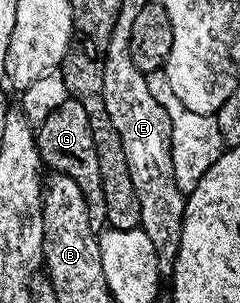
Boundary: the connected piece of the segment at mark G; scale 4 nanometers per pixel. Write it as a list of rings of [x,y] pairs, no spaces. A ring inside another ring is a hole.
[[[67,99],[37,126],[36,136],[43,166],[47,170],[68,175],[68,179],[75,181],[76,187],[80,187],[88,203],[90,228],[95,231],[101,230],[106,225],[106,204],[100,179],[100,163],[96,159],[96,143],[92,143],[88,111],[84,111],[84,107],[80,107],[78,101]]]

